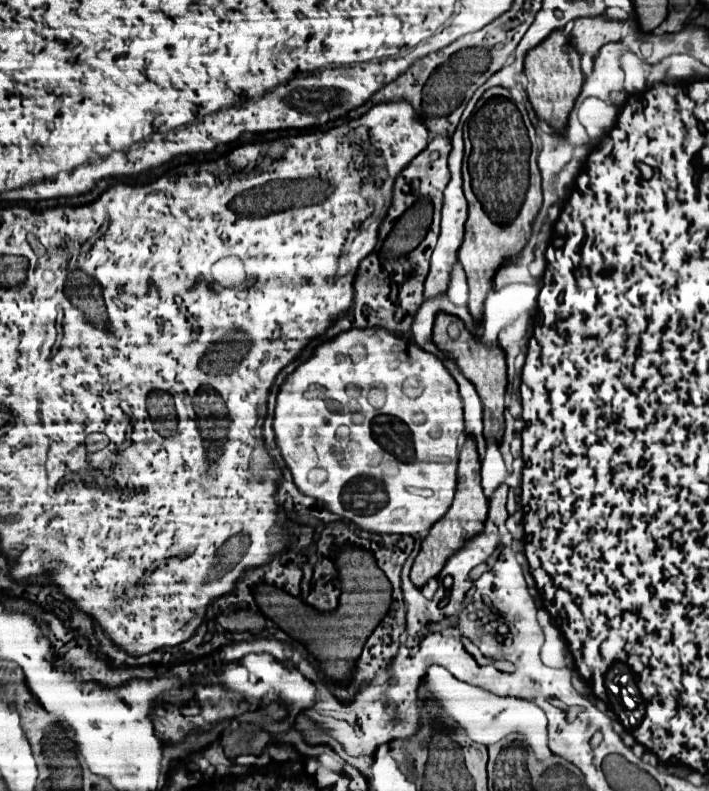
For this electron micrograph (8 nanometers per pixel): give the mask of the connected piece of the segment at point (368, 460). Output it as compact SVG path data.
M363 328L319 344L283 382L273 430L295 486L361 530L413 536L429 530L453 502L459 440L465 432L463 402L445 362L415 346L413 338L401 338L383 328Z

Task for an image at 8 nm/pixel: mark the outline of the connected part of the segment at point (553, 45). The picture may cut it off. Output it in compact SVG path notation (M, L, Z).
M563 30L551 32L541 46L535 46L535 50L527 52L525 58L525 74L527 74L527 94L529 100L537 112L539 118L547 120L553 128L561 130L575 98L581 92L583 86L583 72L581 72L581 54L571 42L571 36L565 34Z

